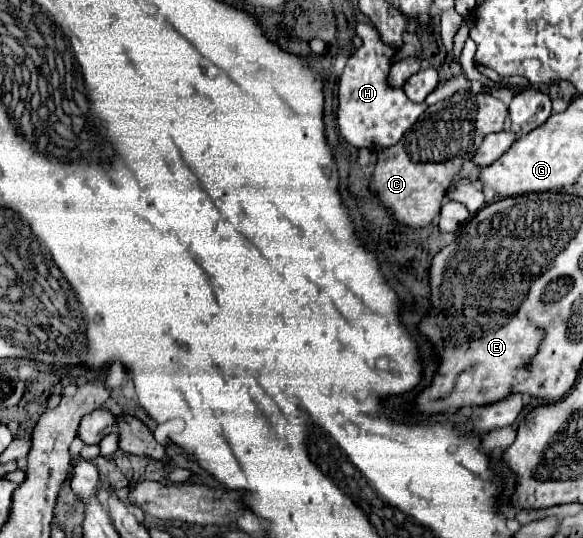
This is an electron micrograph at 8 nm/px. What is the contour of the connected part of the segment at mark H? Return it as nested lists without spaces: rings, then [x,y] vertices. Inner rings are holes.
[[[357,23],[355,33],[363,39],[363,45],[349,57],[341,81],[339,81],[339,109],[337,123],[341,135],[353,147],[367,149],[383,149],[395,145],[401,135],[417,121],[417,117],[425,111],[425,103],[411,103],[403,89],[393,89],[387,83],[389,63],[395,49],[381,43],[379,33],[369,23]]]

